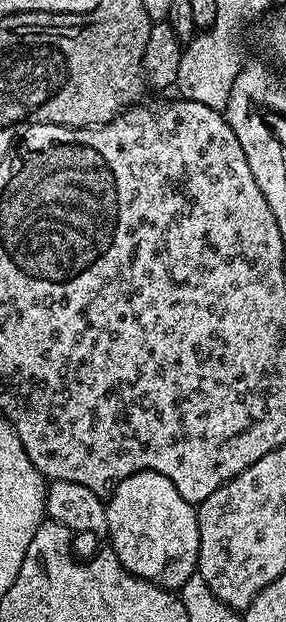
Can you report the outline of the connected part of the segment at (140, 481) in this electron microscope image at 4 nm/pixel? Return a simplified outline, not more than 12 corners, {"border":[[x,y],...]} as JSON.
{"border":[[157,472],[106,500],[128,572],[179,590],[198,569],[196,508]]}

